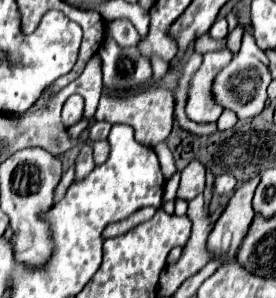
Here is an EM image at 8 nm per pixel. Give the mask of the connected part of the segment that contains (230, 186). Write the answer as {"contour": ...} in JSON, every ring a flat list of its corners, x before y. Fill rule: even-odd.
{"contour":[[222,174,222,176,218,176,216,182,214,182,214,190,216,190,218,194,222,194,222,196,232,194,234,188,236,188,236,180,234,180,234,176,230,176,230,174]]}

